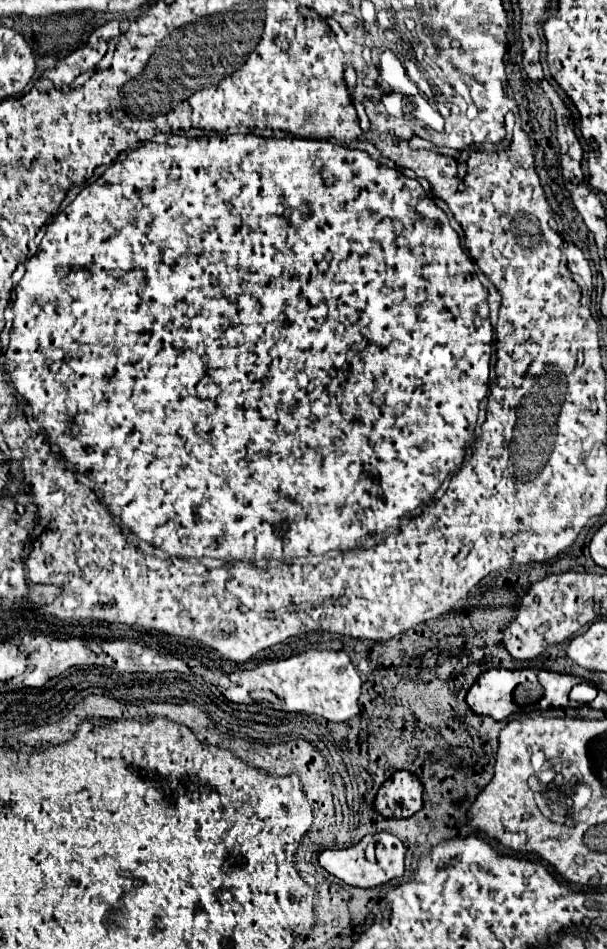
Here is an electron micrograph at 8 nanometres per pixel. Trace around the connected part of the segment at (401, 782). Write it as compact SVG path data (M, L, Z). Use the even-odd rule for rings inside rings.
M395 772L379 788L373 810L383 818L409 818L423 806L423 786L411 772Z

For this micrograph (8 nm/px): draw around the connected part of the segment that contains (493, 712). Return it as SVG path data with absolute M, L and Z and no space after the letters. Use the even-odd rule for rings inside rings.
M493 668L483 672L471 690L467 692L469 708L479 716L489 716L493 720L507 720L517 712L513 702L513 690L523 684L527 670L505 670Z

